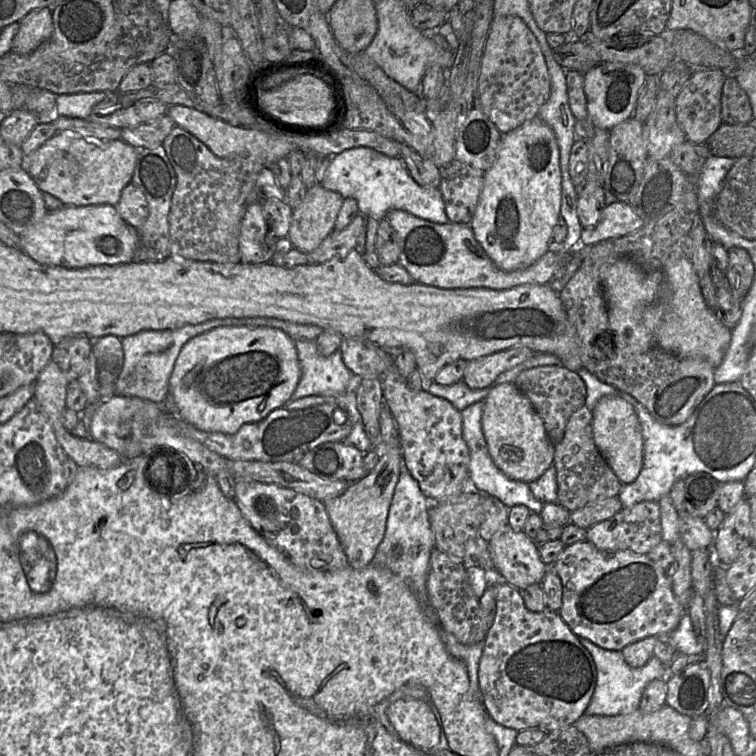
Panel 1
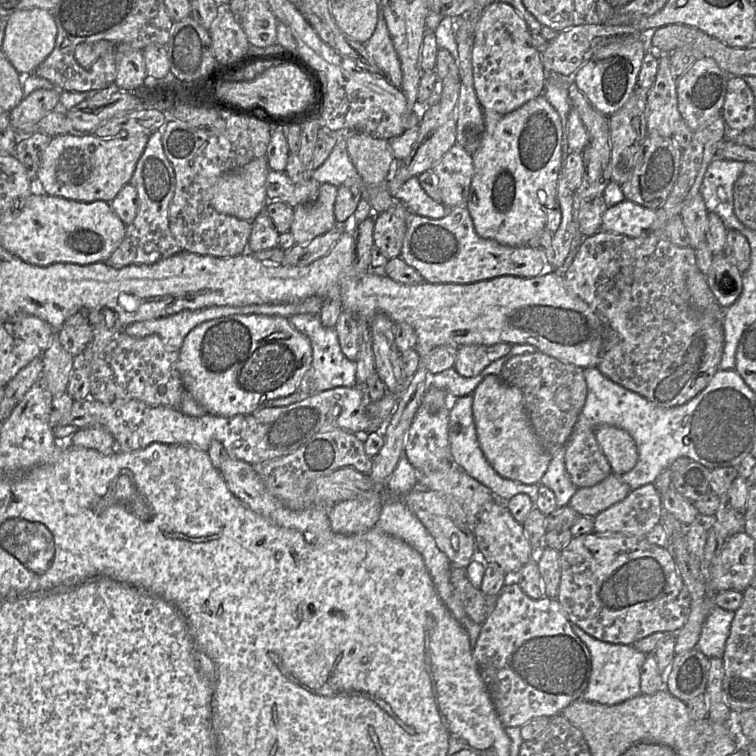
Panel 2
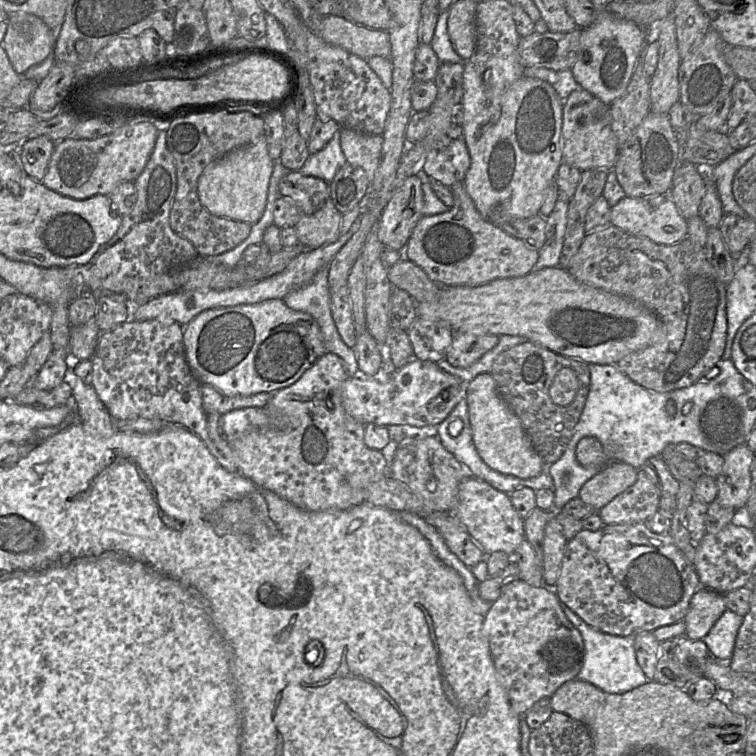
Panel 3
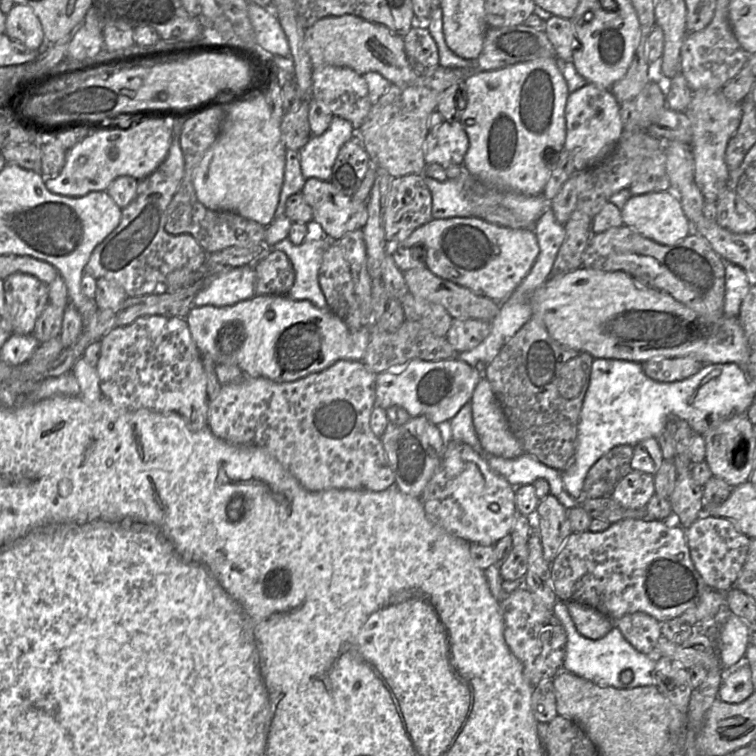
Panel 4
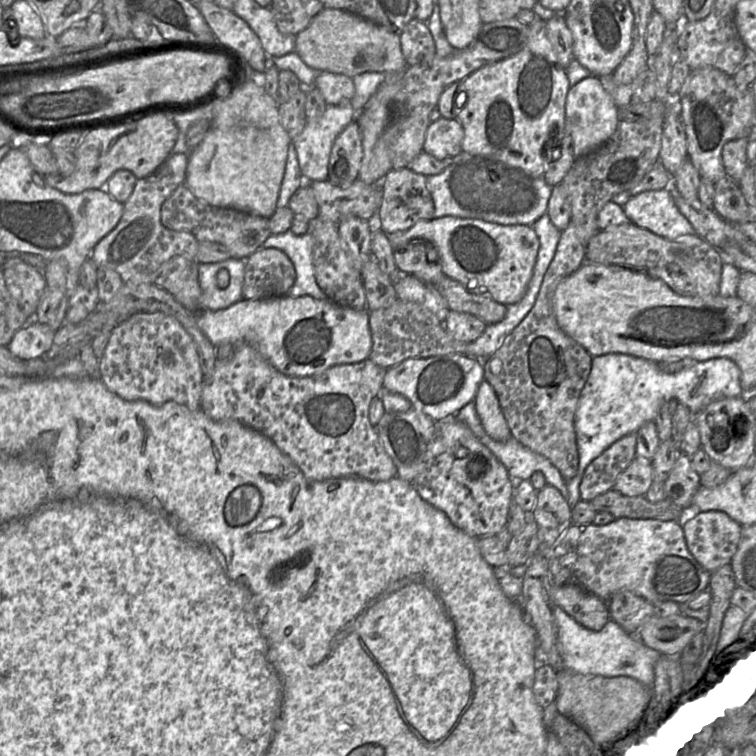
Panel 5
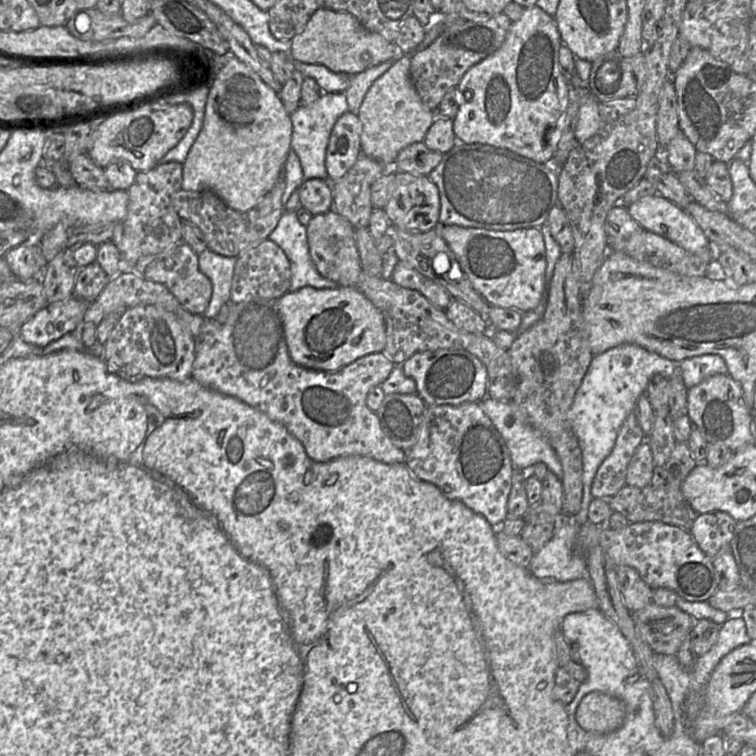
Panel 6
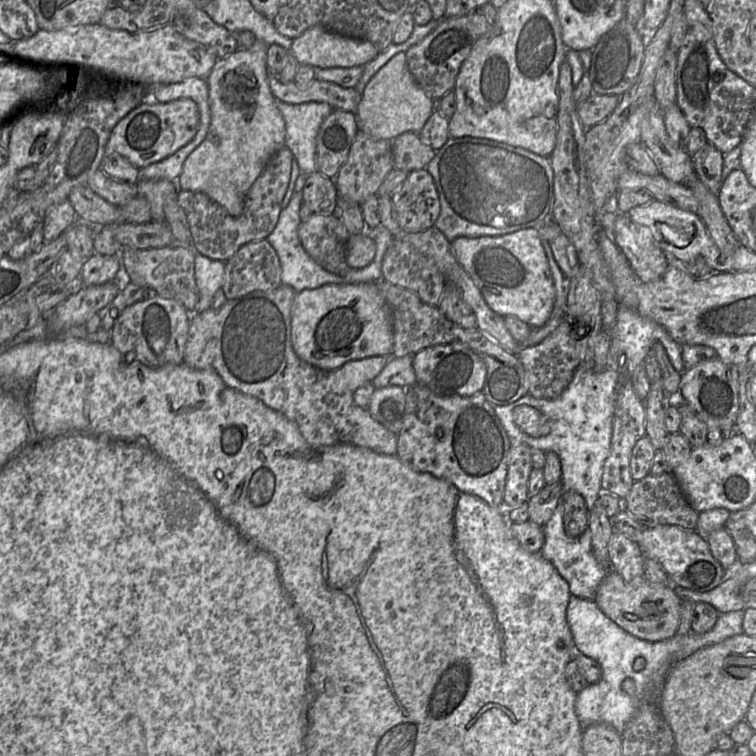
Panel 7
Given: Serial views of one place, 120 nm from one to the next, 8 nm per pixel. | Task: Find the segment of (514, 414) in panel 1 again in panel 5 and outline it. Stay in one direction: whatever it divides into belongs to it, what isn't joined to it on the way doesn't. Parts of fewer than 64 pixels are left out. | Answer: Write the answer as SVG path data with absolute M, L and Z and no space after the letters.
M486 379L480 384L474 401L477 415L487 435L496 441L507 440L511 436L511 431L498 397Z

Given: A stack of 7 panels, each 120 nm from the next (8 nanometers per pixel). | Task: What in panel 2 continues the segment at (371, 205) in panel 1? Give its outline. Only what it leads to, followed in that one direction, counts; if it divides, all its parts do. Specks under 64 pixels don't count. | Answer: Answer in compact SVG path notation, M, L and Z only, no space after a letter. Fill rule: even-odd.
M340 138L325 162L317 169L310 171L310 177L320 184L329 183L336 187L341 185L365 185L357 173L347 152L345 138ZM418 176L411 177L391 195L411 212L432 219L444 218L448 212L441 202L434 201L421 187Z

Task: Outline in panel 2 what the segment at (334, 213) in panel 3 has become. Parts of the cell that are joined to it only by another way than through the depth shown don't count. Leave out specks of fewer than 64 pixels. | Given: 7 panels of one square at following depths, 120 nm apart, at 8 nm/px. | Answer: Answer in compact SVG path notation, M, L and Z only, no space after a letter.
M320 184L316 201L298 205L294 209L290 232L296 244L306 244L330 231L336 225L334 206L338 187Z

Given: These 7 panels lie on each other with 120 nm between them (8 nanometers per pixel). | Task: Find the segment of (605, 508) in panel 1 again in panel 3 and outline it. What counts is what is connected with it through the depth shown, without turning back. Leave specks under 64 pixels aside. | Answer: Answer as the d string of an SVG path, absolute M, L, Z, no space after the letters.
M612 462L581 487L578 498L599 511L632 486L637 476L638 469L633 466L623 462Z

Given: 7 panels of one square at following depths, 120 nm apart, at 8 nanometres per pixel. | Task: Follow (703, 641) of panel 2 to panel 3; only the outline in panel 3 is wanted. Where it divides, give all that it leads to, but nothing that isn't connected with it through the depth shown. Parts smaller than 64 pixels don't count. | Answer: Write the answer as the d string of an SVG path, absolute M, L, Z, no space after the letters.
M726 609L703 637L710 654L717 659L731 659L743 616Z

